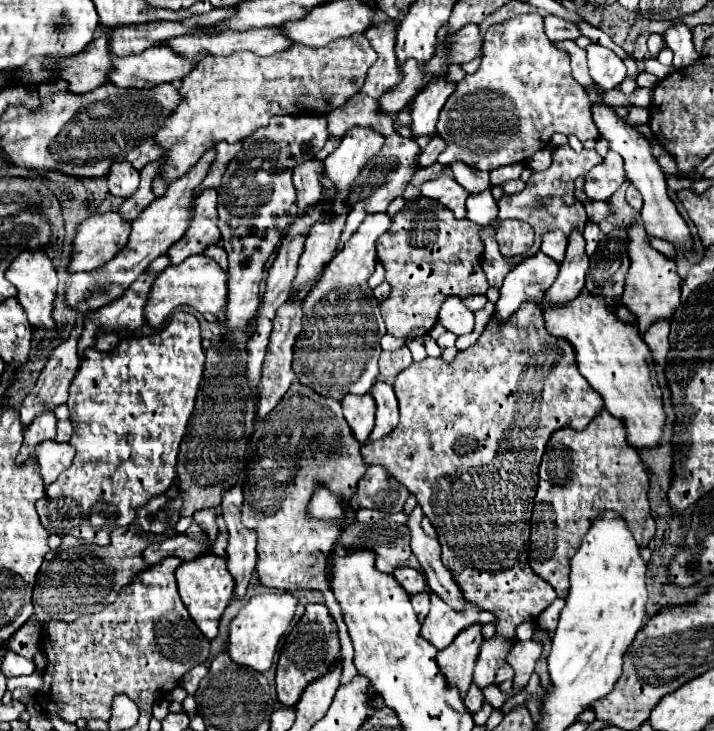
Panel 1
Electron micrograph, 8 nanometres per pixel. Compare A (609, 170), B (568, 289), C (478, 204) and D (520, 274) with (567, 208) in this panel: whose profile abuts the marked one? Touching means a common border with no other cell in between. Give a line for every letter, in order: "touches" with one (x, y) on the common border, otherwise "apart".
A: touches (593, 166)
B: touches (575, 229)
C: touches (497, 209)
D: touches (531, 255)

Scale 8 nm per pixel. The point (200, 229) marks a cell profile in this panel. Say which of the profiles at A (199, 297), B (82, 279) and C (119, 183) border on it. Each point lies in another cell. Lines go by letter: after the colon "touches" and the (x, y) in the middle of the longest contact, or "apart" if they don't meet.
A: touches (187, 257)
B: touches (187, 228)
C: apart

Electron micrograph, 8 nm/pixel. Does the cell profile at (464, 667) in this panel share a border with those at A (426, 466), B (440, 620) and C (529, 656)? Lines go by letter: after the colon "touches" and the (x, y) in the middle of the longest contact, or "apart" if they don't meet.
A: touches (476, 660)
B: touches (459, 632)
C: apart

